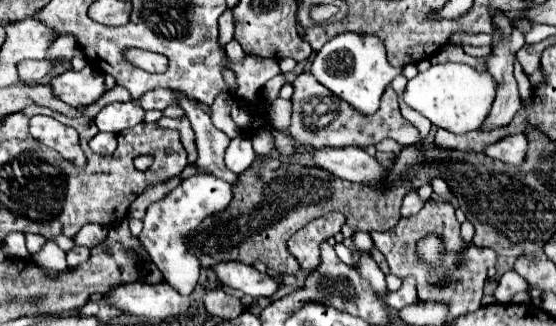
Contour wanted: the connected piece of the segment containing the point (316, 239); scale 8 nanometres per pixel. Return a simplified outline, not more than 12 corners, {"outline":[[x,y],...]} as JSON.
{"outline":[[336,212],[312,220],[288,240],[302,270],[320,262],[320,244],[336,236],[346,218]]}

